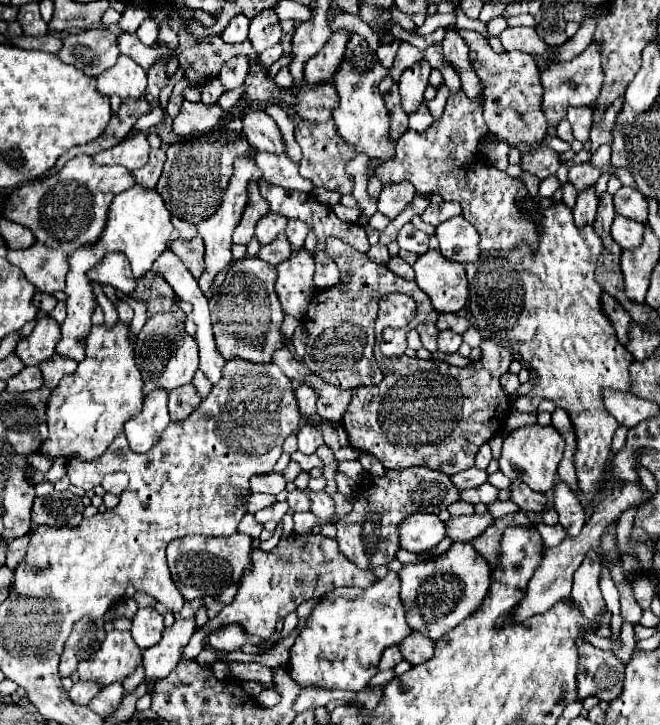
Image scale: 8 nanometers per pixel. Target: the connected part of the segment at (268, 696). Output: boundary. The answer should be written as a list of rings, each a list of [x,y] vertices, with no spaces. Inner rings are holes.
[[[263,690],[256,699],[260,703],[261,706],[265,708],[270,708],[275,706],[280,701],[280,694],[278,694],[275,690]]]

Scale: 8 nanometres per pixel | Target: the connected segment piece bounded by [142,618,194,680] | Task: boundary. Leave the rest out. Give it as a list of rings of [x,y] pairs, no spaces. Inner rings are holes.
[[[194,618],[176,620],[170,628],[164,630],[162,640],[142,650],[144,680],[162,680],[166,678],[182,658],[182,650],[194,632]]]

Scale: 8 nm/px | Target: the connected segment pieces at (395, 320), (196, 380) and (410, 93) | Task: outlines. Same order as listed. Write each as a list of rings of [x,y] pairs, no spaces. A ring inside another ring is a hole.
[[[390,294],[390,296],[384,296],[380,300],[380,312],[378,312],[378,320],[375,321],[375,336],[376,330],[384,330],[384,328],[400,328],[400,324],[408,324],[412,322],[416,316],[416,304],[410,296],[406,294]]]
[[[198,370],[196,376],[192,378],[192,384],[194,384],[194,388],[198,390],[198,396],[200,396],[200,398],[206,398],[206,396],[210,394],[210,390],[212,390],[212,384],[206,380],[206,376],[204,376],[200,370]]]
[[[420,60],[412,68],[402,72],[398,86],[400,86],[400,96],[402,96],[402,108],[406,114],[416,112],[418,106],[422,104],[430,70],[432,70],[430,64],[426,60]]]

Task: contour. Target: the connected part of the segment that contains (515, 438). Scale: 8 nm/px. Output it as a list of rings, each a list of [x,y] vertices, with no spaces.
[[[522,426],[518,430],[512,430],[508,438],[504,440],[502,446],[502,456],[500,456],[500,470],[510,478],[510,480],[522,480],[526,482],[532,490],[546,494],[556,486],[556,470],[562,460],[564,452],[564,438],[554,426]]]

